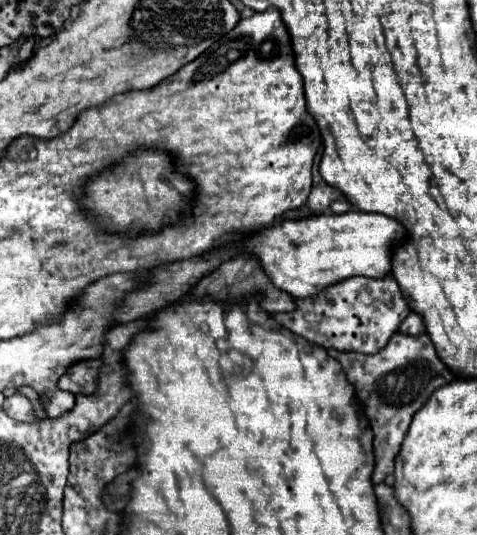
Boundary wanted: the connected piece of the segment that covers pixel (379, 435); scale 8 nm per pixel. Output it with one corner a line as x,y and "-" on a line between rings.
396,332
378,354
370,356
338,350
328,350
328,354
342,364
348,382
354,386
356,400
360,402
364,416
372,426
376,460
372,482
380,484
394,470
394,456
400,450
412,416
424,406
424,402
428,400
428,396
432,396
436,388
452,382
454,374
448,372
448,368
440,362
440,358
434,352
434,344
426,334
404,336

